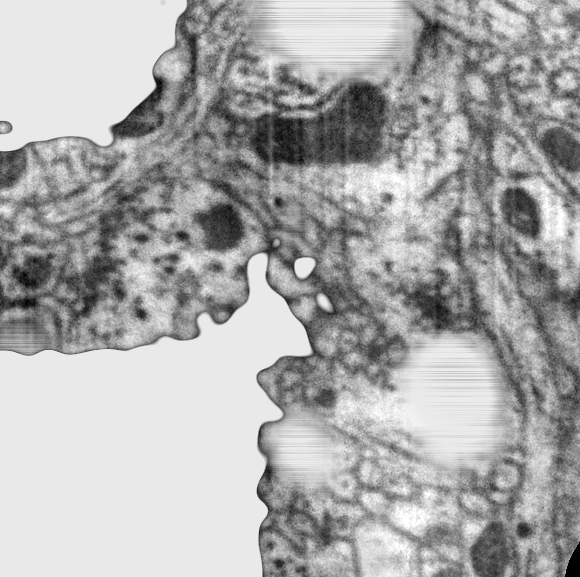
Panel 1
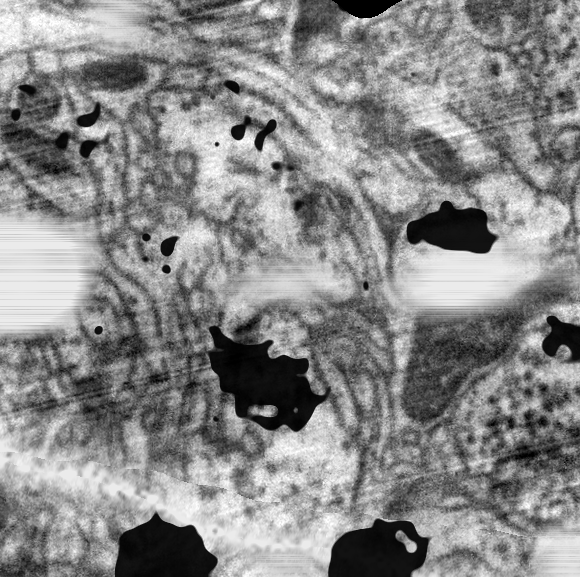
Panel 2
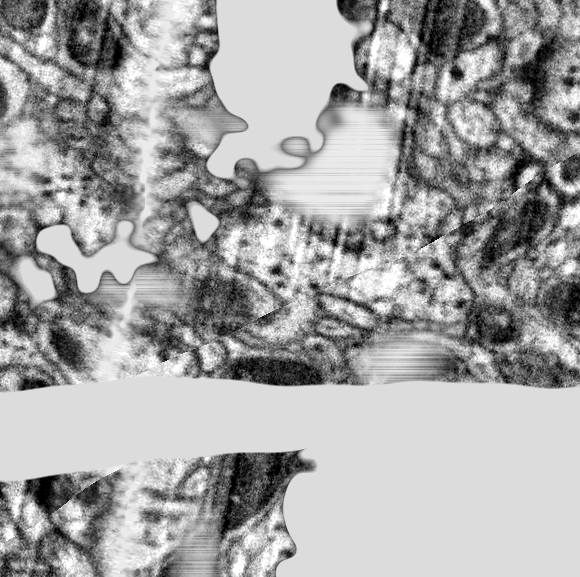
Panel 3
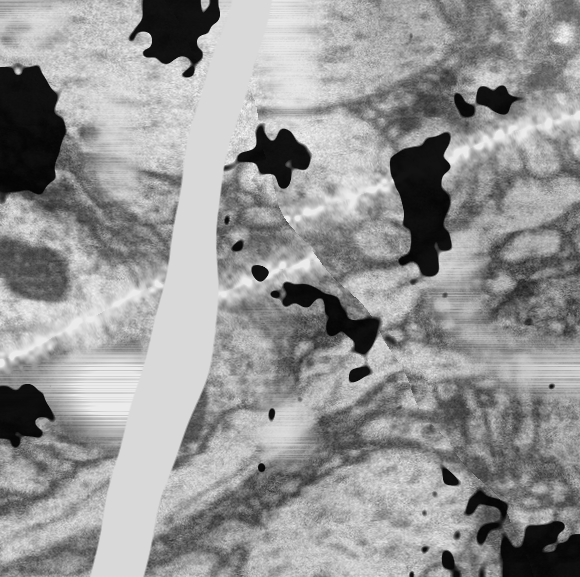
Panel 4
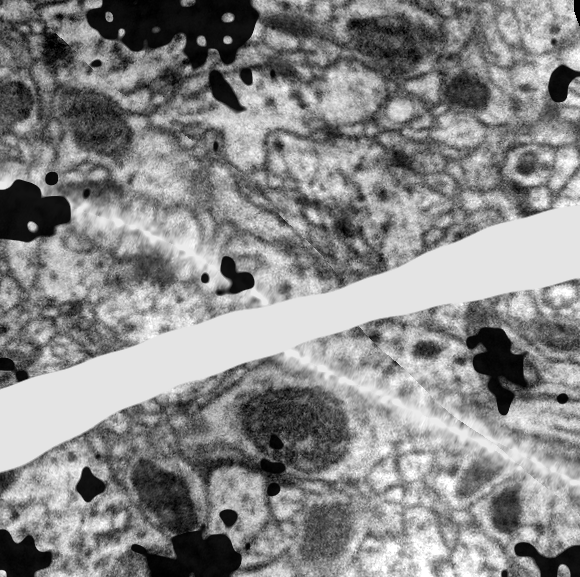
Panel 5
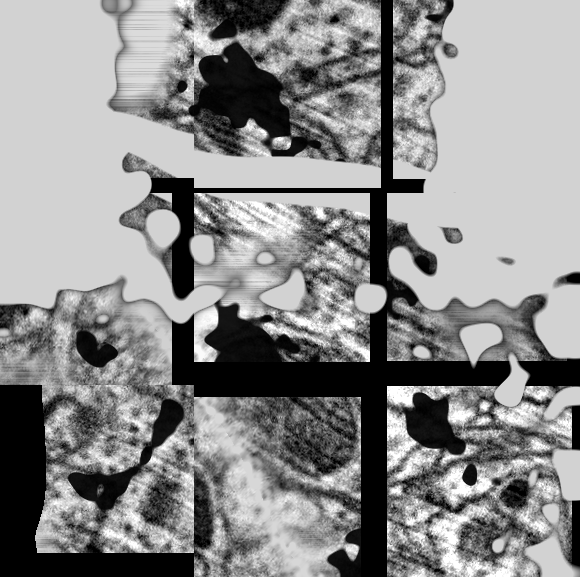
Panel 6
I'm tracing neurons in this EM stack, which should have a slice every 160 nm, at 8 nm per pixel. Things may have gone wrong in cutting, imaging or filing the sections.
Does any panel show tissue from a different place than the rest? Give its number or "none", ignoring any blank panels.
4

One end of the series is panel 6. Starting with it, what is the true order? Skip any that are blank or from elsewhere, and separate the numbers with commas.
6, 5, 3, 2, 1

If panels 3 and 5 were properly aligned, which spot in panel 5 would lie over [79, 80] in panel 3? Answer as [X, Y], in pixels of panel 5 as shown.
[84, 162]

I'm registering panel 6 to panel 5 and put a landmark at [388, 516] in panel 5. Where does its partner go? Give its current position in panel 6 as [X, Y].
[405, 509]

